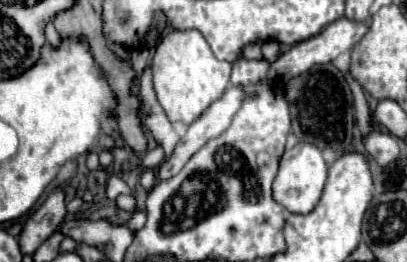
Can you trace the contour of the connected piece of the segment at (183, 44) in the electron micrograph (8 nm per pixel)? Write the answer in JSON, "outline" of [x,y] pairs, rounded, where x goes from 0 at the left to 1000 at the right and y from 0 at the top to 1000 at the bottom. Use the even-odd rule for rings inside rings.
{"outline":[[[423,118],[413,126],[383,179],[378,233],[373,233],[373,294],[378,294],[378,347],[388,393],[408,424],[418,462],[437,469],[477,469],[541,363],[555,347],[565,317],[565,240],[536,233],[511,179],[506,149],[491,118]]]}

